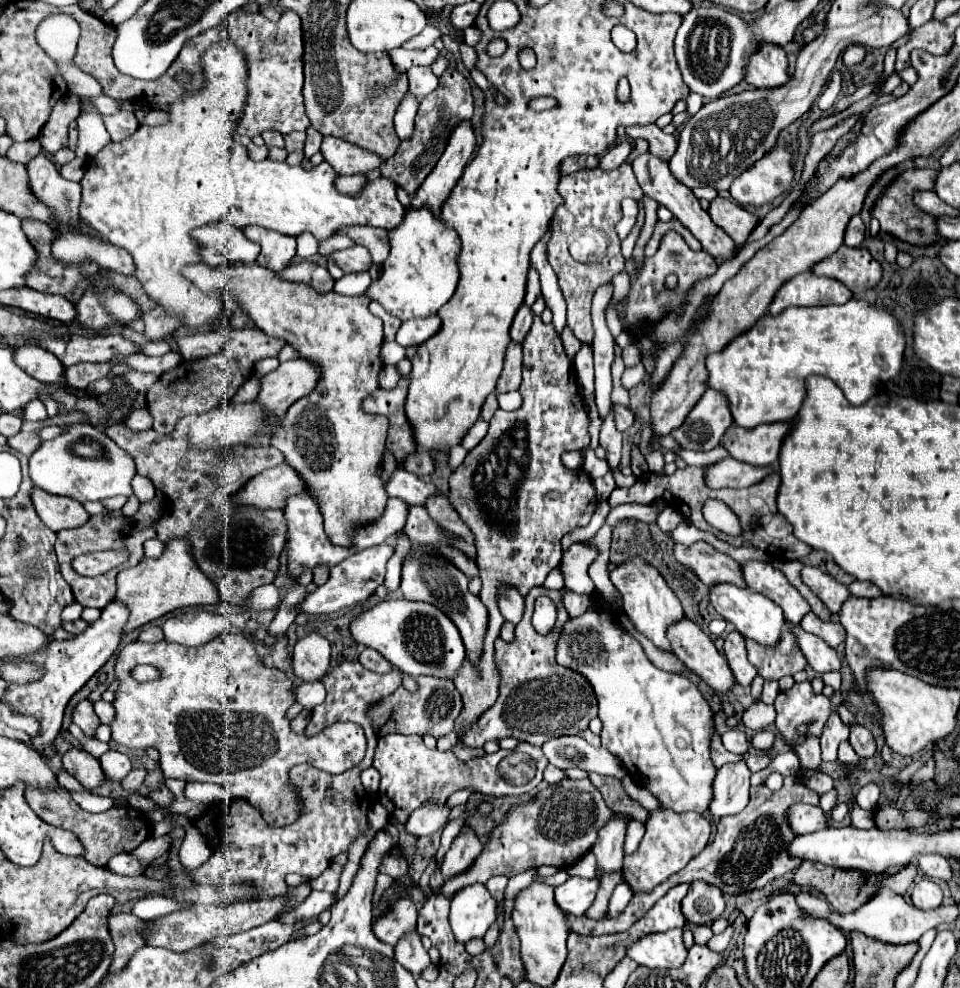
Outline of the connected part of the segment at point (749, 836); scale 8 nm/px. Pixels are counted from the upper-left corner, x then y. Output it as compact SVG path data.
M786 777L780 791L770 791L766 785L758 785L750 789L750 803L736 815L722 817L716 829L716 843L708 843L706 849L694 857L682 871L674 873L674 877L668 877L654 893L638 893L632 897L624 913L616 919L604 917L600 921L592 921L588 917L568 917L572 923L572 931L586 933L586 935L604 935L604 933L620 933L630 929L638 919L646 915L646 911L668 893L674 885L680 883L692 883L694 879L700 879L704 883L710 883L718 887L726 895L740 895L754 889L760 889L768 885L774 879L780 879L782 875L798 869L800 859L788 855L790 841L796 839L796 833L792 825L788 823L788 811L796 803L810 803L818 805L818 795L804 783L800 777Z

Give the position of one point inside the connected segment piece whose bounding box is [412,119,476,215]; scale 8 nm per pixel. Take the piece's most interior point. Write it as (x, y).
(462, 142)

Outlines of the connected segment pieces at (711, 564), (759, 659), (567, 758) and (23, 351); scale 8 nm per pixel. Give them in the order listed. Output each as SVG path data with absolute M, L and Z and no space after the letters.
M694 543L690 547L674 545L674 557L708 587L716 583L734 583L738 587L746 587L740 563L716 551L708 543Z
M784 631L780 641L772 647L754 643L752 639L746 639L746 647L748 661L758 669L764 679L778 681L784 675L794 675L808 665L806 657L796 645L796 637L790 631Z
M578 735L550 739L542 745L542 751L546 759L560 769L580 767L584 771L596 771L600 775L612 775L618 779L626 775L626 769L622 769L622 761L618 761L618 757L608 753L604 747L594 749Z
M22 345L22 347L14 347L14 363L18 367L22 367L30 377L42 381L42 383L64 383L64 377L60 377L64 373L64 367L60 367L58 357L54 357L54 353L46 351L46 349L38 349L38 345Z

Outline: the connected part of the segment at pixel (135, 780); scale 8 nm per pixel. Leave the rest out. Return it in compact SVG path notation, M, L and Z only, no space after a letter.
M132 769L132 771L126 775L126 779L122 781L122 789L124 789L124 791L130 791L130 793L138 791L138 787L140 787L142 781L144 781L144 777L146 777L146 771L144 771L144 769Z

